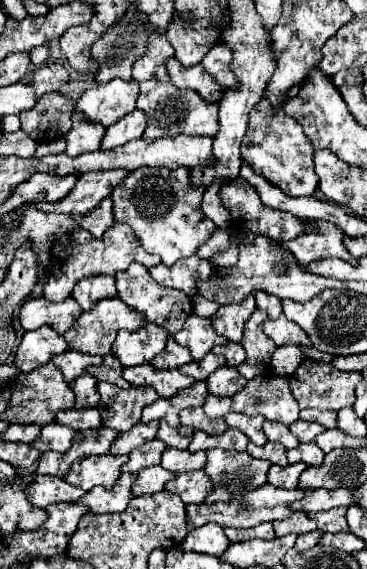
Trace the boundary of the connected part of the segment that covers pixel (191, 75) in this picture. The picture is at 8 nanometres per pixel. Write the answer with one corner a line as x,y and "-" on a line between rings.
169,57
165,65
167,65
169,79
175,87
199,91
199,95
203,95
203,99
207,99
209,103
213,103
215,99
221,101
223,91
227,91
227,87
215,83
215,79
211,79
211,75
207,75
207,71
203,71
201,63
193,65
193,67
183,67
175,57

